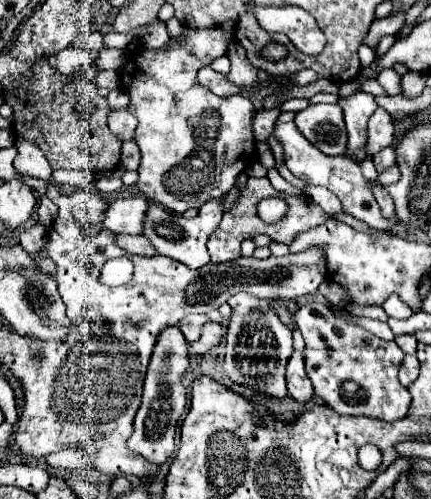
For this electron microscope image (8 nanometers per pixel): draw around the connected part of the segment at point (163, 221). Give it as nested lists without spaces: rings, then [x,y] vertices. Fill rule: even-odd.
[[[219,198],[217,200],[209,200],[207,204],[203,204],[199,214],[193,220],[187,220],[187,218],[183,218],[179,214],[167,212],[165,208],[161,208],[157,204],[151,204],[149,210],[147,210],[147,216],[145,216],[143,234],[153,242],[153,246],[157,248],[159,254],[169,256],[173,260],[179,260],[189,268],[201,268],[201,266],[205,266],[209,262],[207,240],[209,240],[211,232],[217,228],[221,216],[223,216],[223,206],[221,206]]]

